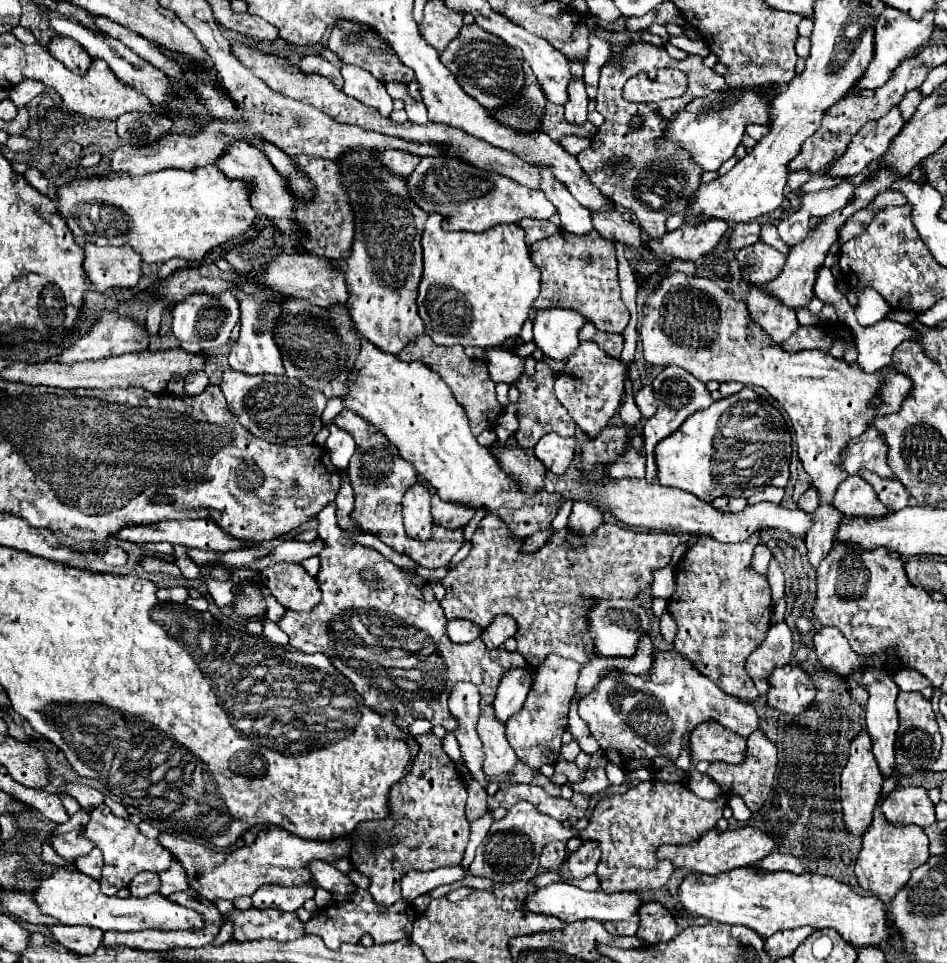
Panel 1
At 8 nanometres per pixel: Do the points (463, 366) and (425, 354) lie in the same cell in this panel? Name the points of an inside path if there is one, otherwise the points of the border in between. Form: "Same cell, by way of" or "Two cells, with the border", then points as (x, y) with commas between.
Same cell, by way of (436, 355), (426, 355)

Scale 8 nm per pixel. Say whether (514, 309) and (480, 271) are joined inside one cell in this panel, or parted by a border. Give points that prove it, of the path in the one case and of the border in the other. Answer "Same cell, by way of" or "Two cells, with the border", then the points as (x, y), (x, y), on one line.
Same cell, by way of (511, 305)

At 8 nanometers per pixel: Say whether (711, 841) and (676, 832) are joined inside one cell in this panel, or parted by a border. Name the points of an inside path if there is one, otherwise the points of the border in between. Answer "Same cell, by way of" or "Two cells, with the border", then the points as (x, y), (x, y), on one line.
Two cells, with the border (675, 869), (674, 863), (671, 863), (669, 859), (658, 858), (657, 853), (660, 846), (664, 844), (688, 845), (697, 842), (706, 832), (717, 829)

